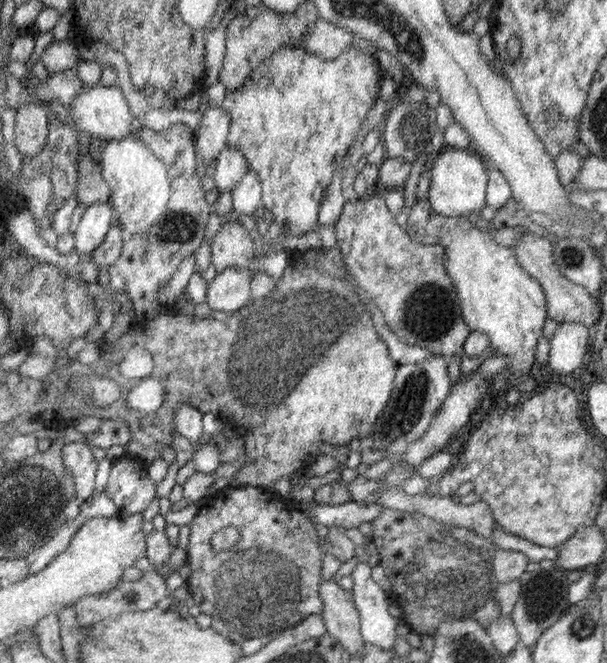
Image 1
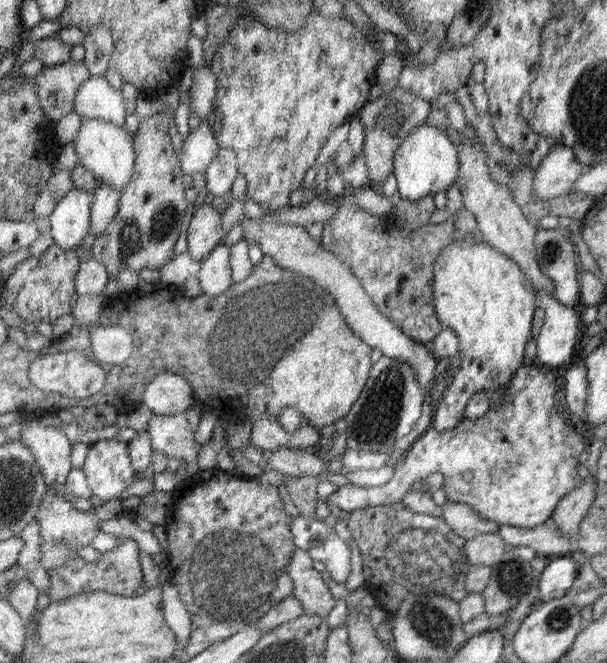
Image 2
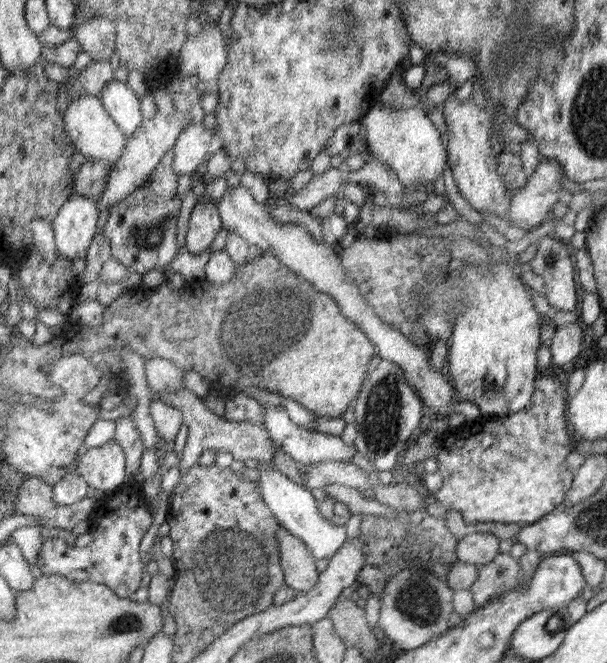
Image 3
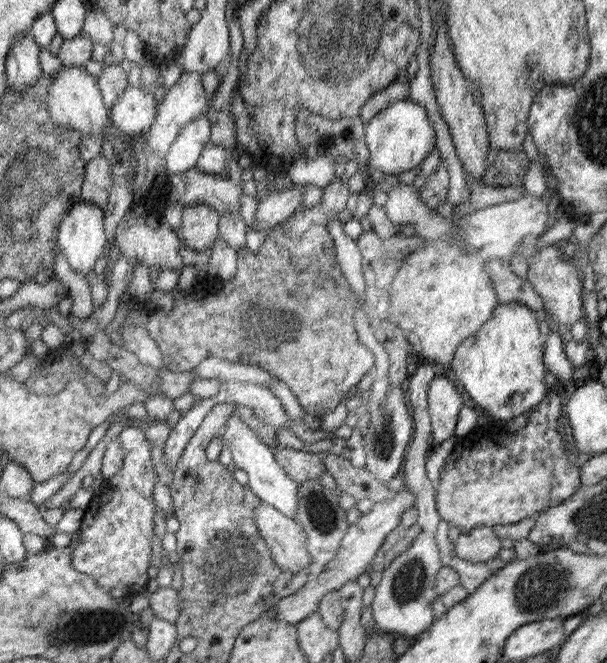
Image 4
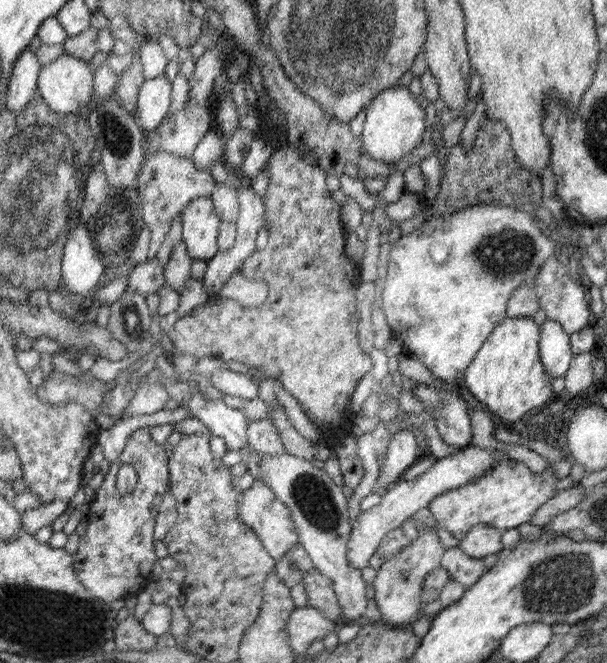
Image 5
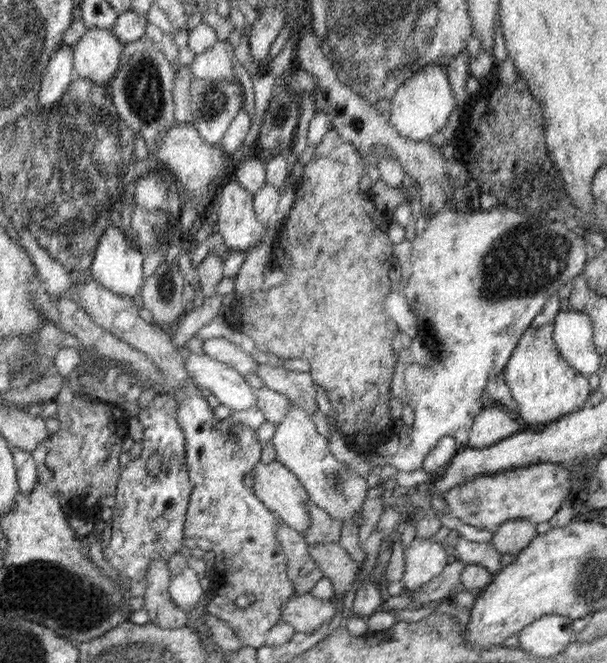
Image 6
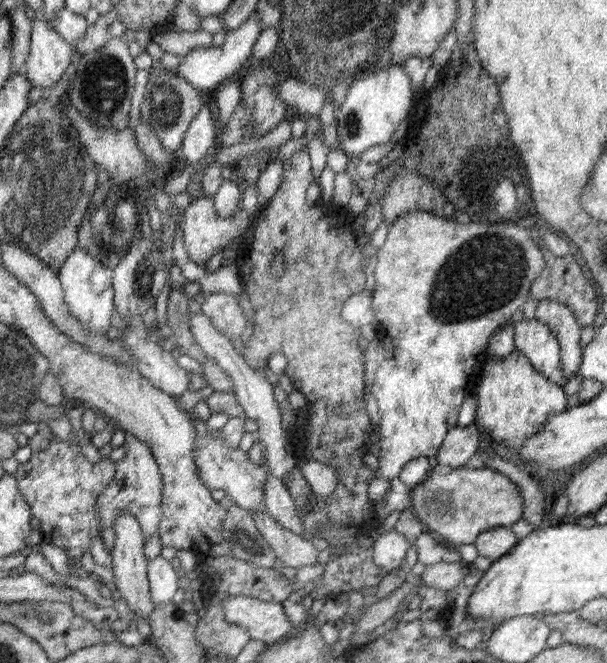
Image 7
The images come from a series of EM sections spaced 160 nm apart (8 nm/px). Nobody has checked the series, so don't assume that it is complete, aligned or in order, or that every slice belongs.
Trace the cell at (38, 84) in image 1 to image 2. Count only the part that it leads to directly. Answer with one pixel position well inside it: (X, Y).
(57, 87)

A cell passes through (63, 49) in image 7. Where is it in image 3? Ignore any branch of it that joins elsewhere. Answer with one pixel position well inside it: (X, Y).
(94, 133)

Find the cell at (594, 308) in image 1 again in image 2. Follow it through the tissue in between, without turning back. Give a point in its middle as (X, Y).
(501, 221)

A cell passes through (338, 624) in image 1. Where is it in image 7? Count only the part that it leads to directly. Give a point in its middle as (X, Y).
(225, 467)

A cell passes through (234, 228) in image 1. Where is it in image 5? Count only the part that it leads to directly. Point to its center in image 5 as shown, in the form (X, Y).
(200, 220)

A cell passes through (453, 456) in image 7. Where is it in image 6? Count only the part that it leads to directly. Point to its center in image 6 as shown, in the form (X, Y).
(493, 425)

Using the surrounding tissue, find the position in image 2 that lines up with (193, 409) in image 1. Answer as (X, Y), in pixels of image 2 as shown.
(170, 397)

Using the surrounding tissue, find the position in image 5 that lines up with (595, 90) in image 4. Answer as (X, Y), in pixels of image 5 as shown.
(595, 90)

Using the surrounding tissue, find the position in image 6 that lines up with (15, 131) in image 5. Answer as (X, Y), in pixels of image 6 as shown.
(52, 113)

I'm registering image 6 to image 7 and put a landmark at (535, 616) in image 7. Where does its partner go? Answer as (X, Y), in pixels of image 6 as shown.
(560, 611)

